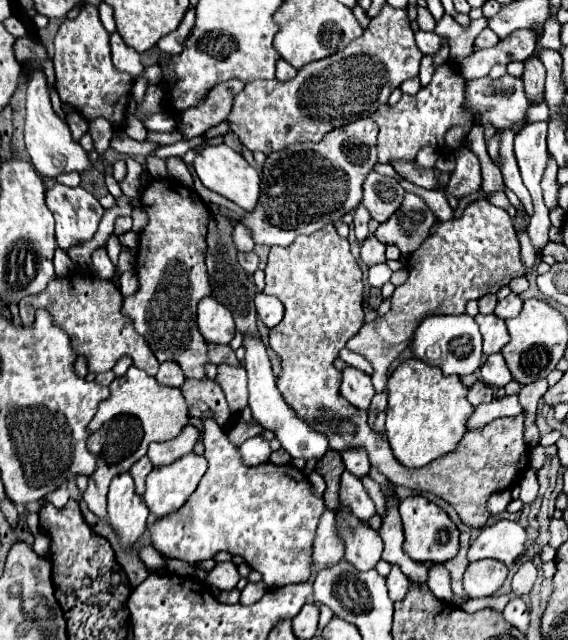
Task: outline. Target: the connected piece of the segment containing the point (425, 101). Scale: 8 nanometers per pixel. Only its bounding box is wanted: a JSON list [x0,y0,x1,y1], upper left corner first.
[370,64,472,164]

